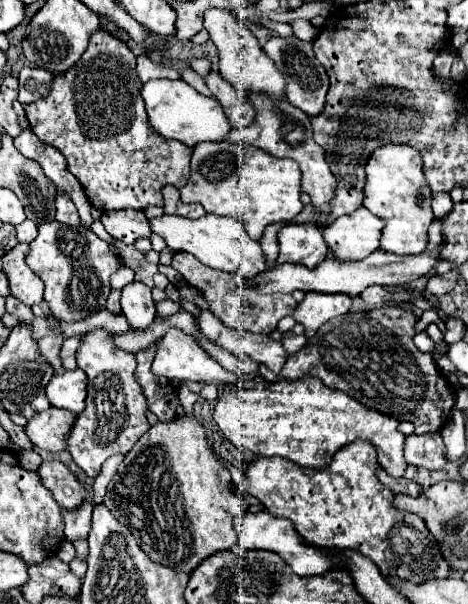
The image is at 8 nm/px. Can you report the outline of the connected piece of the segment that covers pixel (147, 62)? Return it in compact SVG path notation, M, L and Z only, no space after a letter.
M137 56L137 74L141 76L141 82L147 82L151 78L179 78L179 72L173 66L157 64L149 56Z

